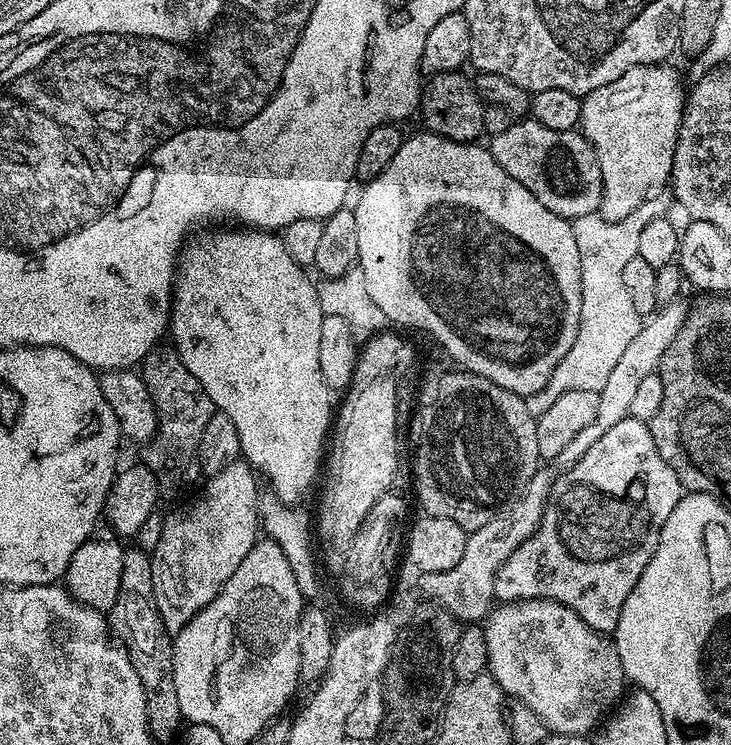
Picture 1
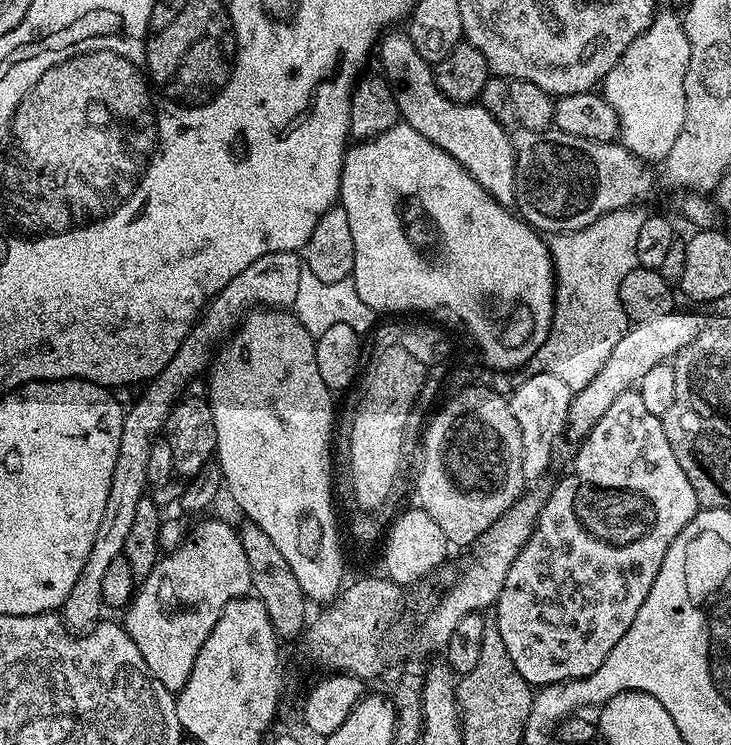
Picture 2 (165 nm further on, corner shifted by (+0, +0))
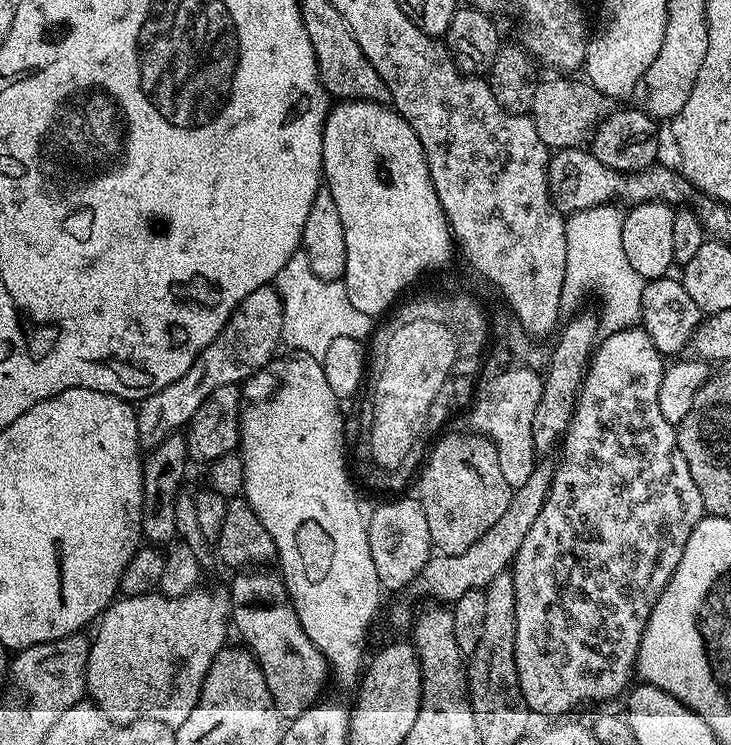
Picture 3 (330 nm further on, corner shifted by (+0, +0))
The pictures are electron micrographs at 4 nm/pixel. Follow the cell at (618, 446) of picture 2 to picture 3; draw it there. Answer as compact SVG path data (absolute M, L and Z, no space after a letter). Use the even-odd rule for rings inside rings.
M640 326L613 332L604 339L595 349L588 371L584 373L584 382L576 398L572 420L562 437L560 465L555 465L552 485L542 506L542 514L534 518L534 526L530 526L510 569L514 578L514 662L518 666L518 682L528 703L529 713L556 716L552 718L567 717L564 715L579 704L612 700L633 683L636 655L650 614L662 590L670 582L678 562L682 562L682 550L690 538L692 528L705 515L702 494L698 494L698 486L694 486L694 478L690 478L690 466L686 466L686 458L682 458L682 450L678 450L676 445L675 427L666 422L666 418L662 418L662 410L658 406L658 386L662 386L665 357L661 356L654 342L650 342Z

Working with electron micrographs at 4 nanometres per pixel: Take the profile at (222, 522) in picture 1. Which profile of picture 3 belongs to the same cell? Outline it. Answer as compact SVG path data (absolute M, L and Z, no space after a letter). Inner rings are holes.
M153 590L147 592L144 596L124 596L123 598L113 600L105 608L104 615L99 617L98 623L95 625L95 628L97 627L96 637L94 635L91 637L88 650L88 683L86 685L86 692L94 703L116 724L133 724L135 720L147 718L168 724L169 727L177 729L182 722L186 722L186 718L190 718L190 710L194 710L194 706L198 702L200 691L202 690L202 682L206 678L206 674L210 670L214 658L226 646L227 640L224 639L228 636L228 628L230 632L229 597L227 595L211 596L208 592L200 591L193 590L187 592L184 596L165 596L159 591Z

